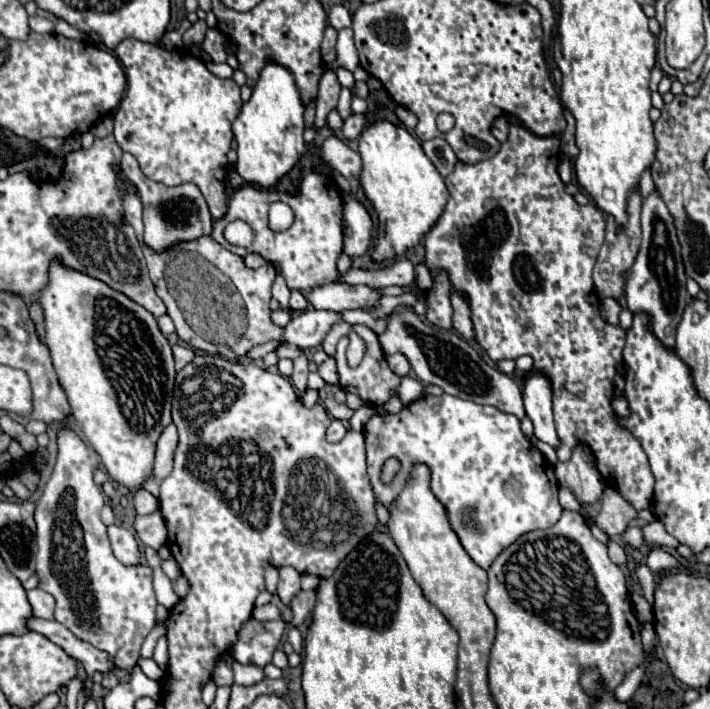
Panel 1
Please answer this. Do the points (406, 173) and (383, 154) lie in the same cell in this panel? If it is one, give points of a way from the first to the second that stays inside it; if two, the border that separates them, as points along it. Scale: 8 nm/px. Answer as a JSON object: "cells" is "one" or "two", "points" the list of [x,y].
{"cells":"one","points":[[394,162]]}

